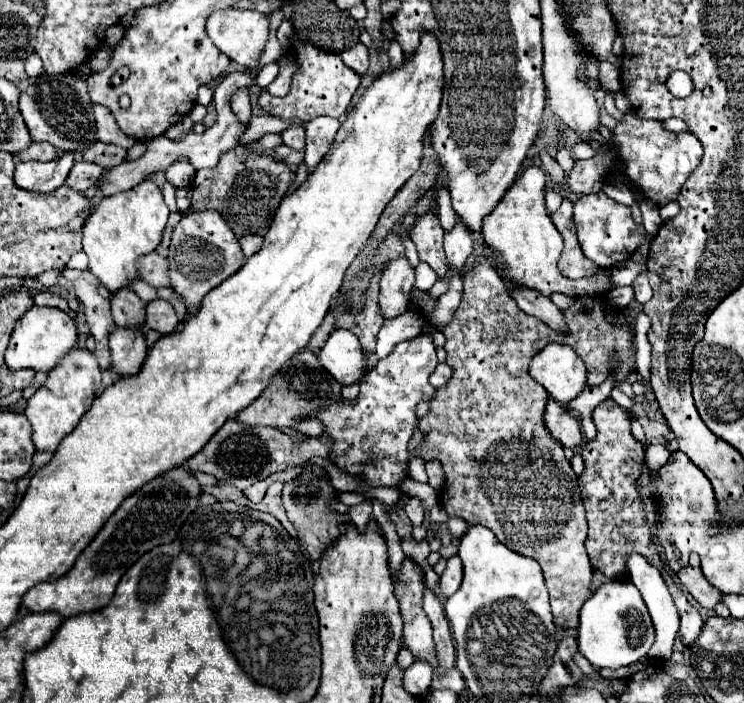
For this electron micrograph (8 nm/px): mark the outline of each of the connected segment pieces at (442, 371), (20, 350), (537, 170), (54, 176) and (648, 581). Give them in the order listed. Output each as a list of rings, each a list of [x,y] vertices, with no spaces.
[[[439,363],[439,365],[435,367],[435,371],[431,373],[429,381],[431,381],[431,385],[437,389],[437,387],[443,387],[443,385],[449,381],[449,377],[451,377],[451,367],[449,367],[447,363]]]
[[[31,307],[17,323],[5,351],[5,363],[11,369],[31,367],[35,371],[51,371],[77,343],[77,329],[69,315],[57,307]]]
[[[527,167],[515,179],[515,183],[501,197],[497,207],[483,219],[483,239],[491,249],[499,253],[499,263],[517,285],[527,285],[541,291],[543,295],[565,293],[565,295],[603,295],[611,289],[611,273],[601,269],[597,274],[579,279],[565,279],[557,269],[557,259],[563,249],[563,237],[553,227],[553,221],[545,207],[545,173],[541,167]]]
[[[65,151],[61,157],[41,163],[41,161],[19,161],[15,165],[15,183],[27,191],[51,193],[61,187],[73,167],[73,153]]]
[[[629,555],[627,559],[627,569],[629,569],[629,577],[633,581],[633,585],[639,589],[647,609],[649,609],[649,615],[651,615],[651,621],[653,621],[653,627],[655,627],[655,643],[649,651],[649,657],[657,657],[657,659],[671,659],[673,655],[673,643],[675,643],[675,637],[677,637],[677,631],[679,631],[679,613],[677,613],[677,607],[669,595],[669,589],[661,577],[661,571],[653,565],[649,565],[645,561],[643,555]]]

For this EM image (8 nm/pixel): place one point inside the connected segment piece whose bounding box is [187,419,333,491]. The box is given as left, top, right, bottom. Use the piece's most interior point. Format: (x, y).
(241, 455)

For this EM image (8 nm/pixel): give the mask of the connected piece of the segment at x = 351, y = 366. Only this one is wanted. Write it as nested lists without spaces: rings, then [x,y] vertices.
[[[347,329],[331,331],[317,359],[341,385],[359,383],[367,371],[359,339]]]

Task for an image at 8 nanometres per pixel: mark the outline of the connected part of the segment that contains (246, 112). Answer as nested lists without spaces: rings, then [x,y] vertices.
[[[241,87],[241,89],[237,89],[233,93],[231,109],[239,117],[241,123],[249,123],[249,119],[251,119],[251,97],[249,97],[249,89],[247,87]]]

